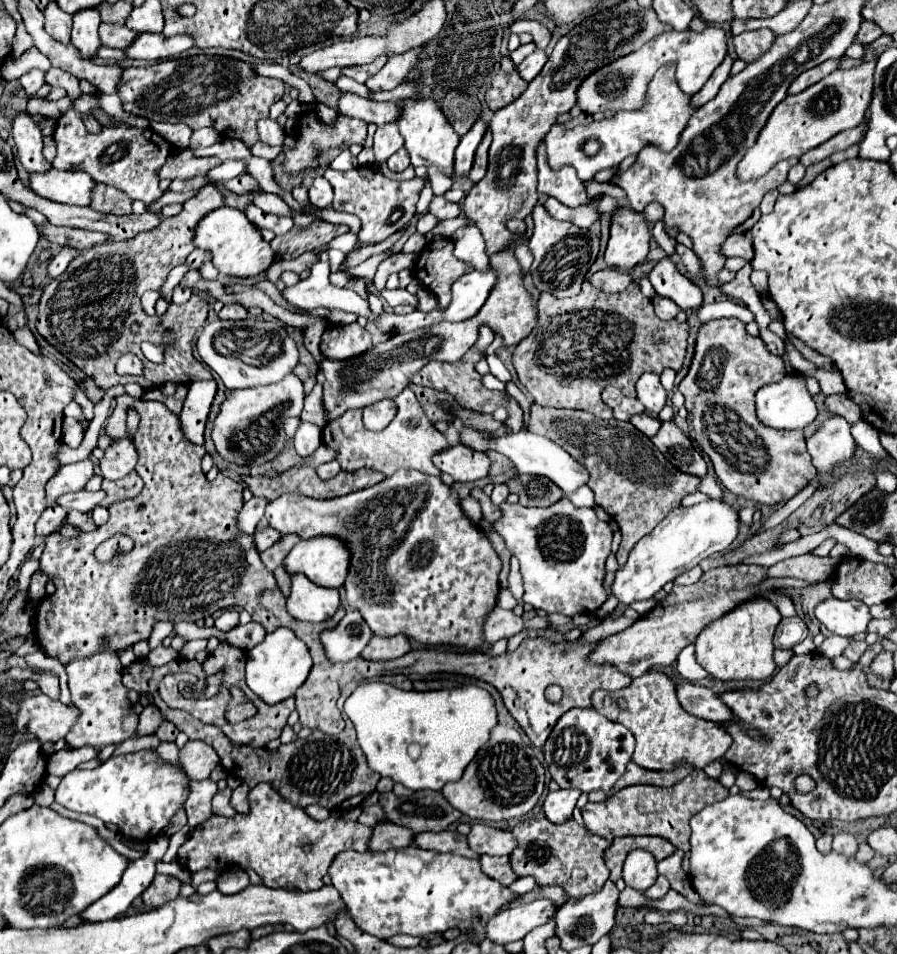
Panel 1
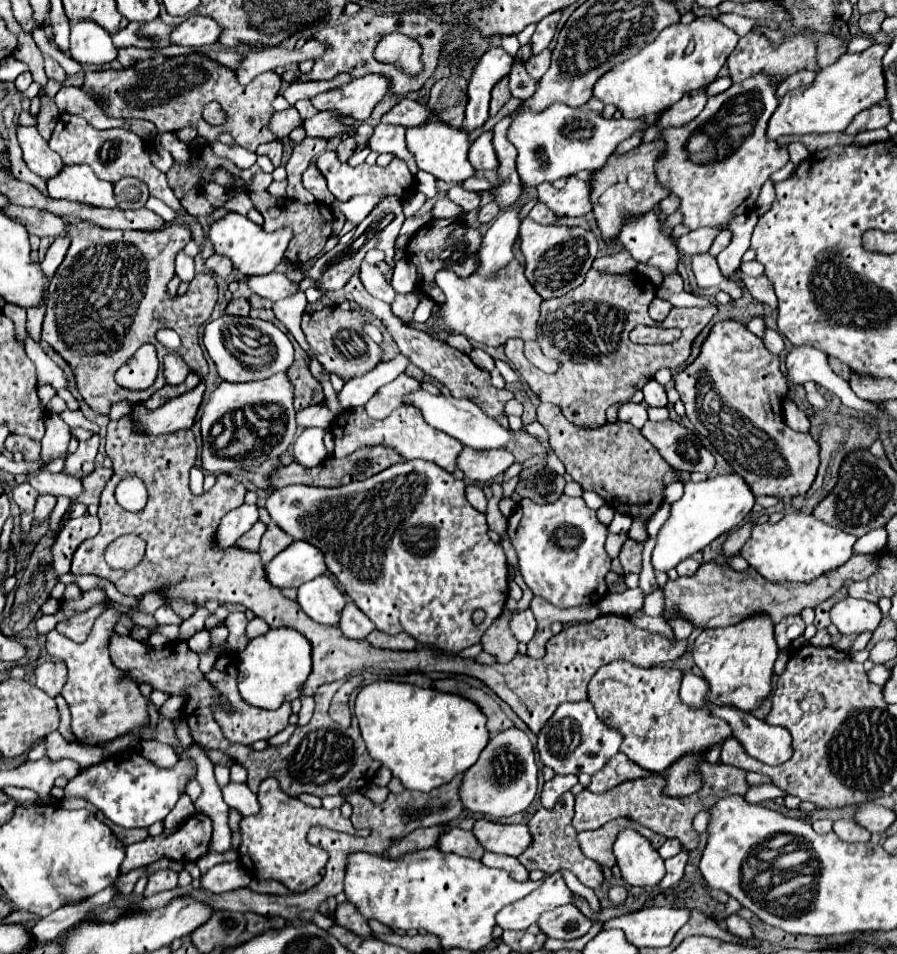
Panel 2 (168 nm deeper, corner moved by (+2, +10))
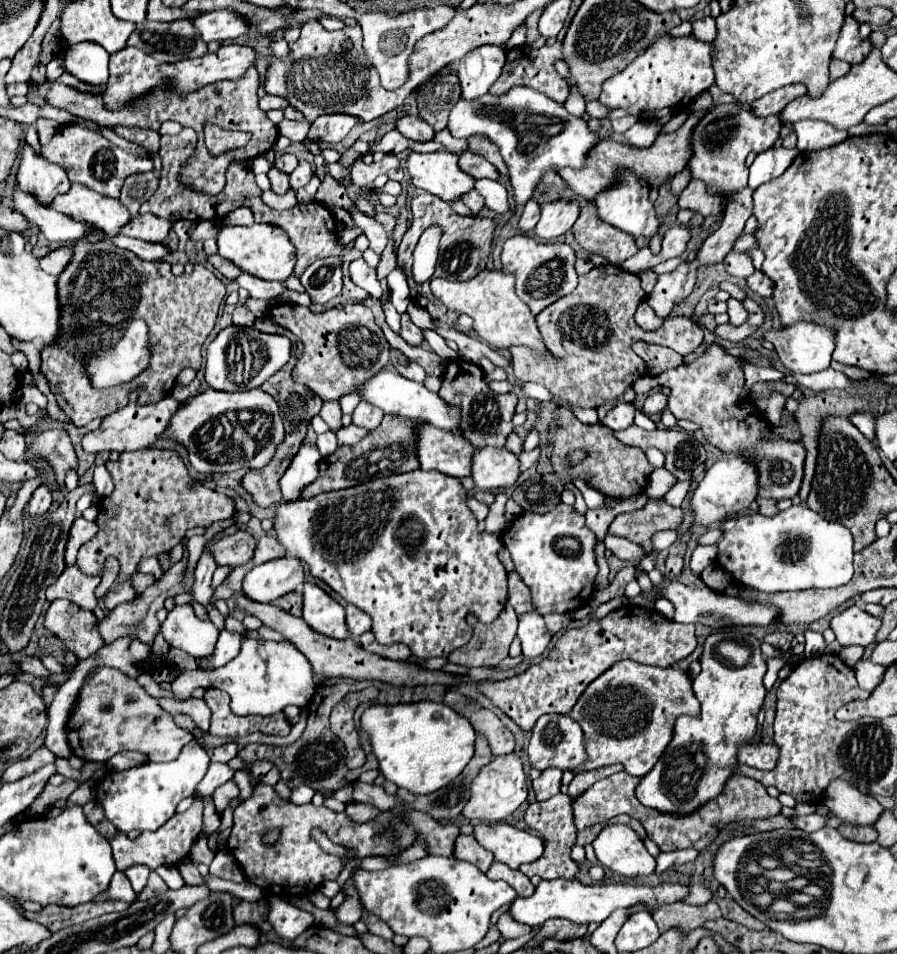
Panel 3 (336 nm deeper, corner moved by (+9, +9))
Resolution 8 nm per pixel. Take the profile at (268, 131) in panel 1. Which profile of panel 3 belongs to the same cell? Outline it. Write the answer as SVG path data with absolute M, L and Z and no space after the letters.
M282 119L278 123L278 133L288 137L290 141L302 141L308 135L310 123L308 121L290 121L290 119Z

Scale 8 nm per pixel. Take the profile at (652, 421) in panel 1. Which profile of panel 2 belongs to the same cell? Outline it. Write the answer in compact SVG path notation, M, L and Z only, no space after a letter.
M625 402L619 408L619 420L621 422L629 422L635 428L643 428L643 424L647 422L647 410L643 404L635 404L635 402Z

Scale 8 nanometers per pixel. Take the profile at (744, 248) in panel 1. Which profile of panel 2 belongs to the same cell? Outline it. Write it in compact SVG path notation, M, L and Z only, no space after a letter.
M723 230L717 238L715 238L715 242L713 242L713 246L711 246L711 250L709 250L709 254L711 256L717 256L727 244L731 242L731 232L727 232L727 230Z

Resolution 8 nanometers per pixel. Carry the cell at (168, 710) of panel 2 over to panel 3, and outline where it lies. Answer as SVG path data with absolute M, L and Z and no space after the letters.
M246 639L240 647L240 653L224 667L212 671L184 671L170 685L178 701L190 699L196 687L218 687L230 695L230 707L236 715L274 715L286 705L304 707L316 691L316 683L312 681L312 667L298 649L294 649L290 641L264 639Z

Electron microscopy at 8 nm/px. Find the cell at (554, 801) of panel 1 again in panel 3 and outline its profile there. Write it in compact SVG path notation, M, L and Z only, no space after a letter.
M544 769L542 775L532 781L532 787L536 793L536 801L546 801L546 799L554 797L562 787L562 771Z

